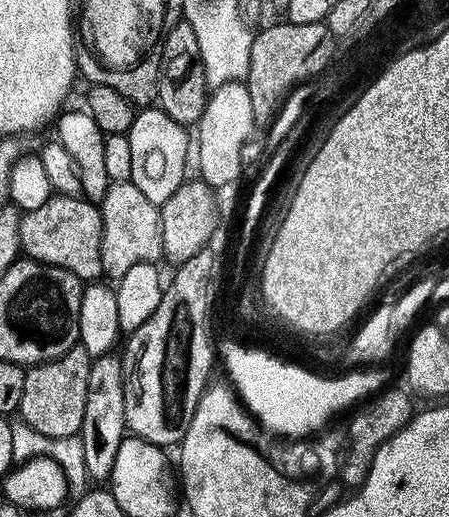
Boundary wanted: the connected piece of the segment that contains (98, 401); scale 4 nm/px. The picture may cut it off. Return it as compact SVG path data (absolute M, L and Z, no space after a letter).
M108 353L93 359L88 378L87 407L79 438L84 448L84 460L89 479L107 481L118 454L118 448L126 437L126 413L124 412L123 368L119 355Z

